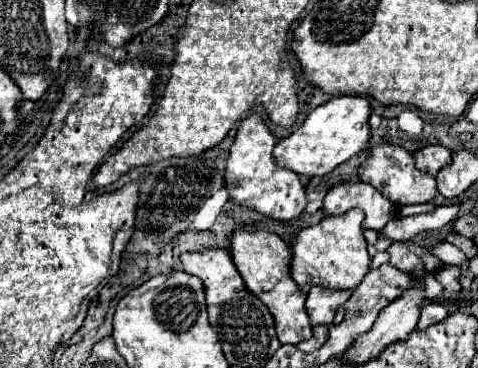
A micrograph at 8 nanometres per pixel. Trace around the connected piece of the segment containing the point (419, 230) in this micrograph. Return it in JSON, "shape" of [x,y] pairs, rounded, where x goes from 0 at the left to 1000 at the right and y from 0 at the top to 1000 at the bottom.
{"shape":[[[952,554],[952,560],[918,560],[902,582],[822,592],[810,603],[810,614],[797,630],[826,652],[864,652],[877,636],[910,630],[910,625],[944,609],[948,592],[956,587],[956,576],[960,576],[960,560]]]}

